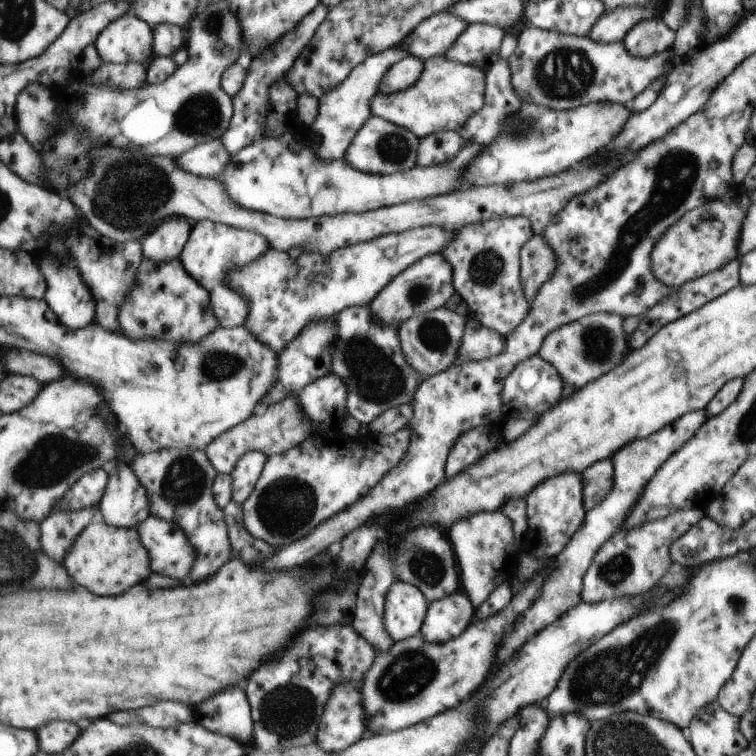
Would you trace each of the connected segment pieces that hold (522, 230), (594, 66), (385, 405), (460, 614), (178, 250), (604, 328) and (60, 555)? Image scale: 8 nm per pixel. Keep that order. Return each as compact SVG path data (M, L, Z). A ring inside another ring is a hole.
M522 216L484 220L454 228L454 240L440 252L454 273L456 296L464 299L469 316L503 336L514 333L529 311L528 299L520 284L520 250L534 234L530 220Z
M525 25L517 37L517 46L509 56L511 84L524 103L572 109L592 102L618 102L628 106L654 80L664 78L676 68L664 53L642 58L632 56L622 41L601 43L588 36L558 34Z
M368 306L348 308L336 316L336 340L332 342L332 366L330 370L340 376L347 384L347 415L353 416L361 424L371 424L380 414L388 409L408 404L415 398L415 393L422 387L424 376L419 373L403 352L399 328L382 326L374 320Z
M464 592L430 603L420 634L428 644L444 644L458 638L475 619L475 607Z
M186 217L168 219L143 240L145 256L158 264L181 259L193 230L194 223Z
M604 313L579 318L552 330L551 334L544 338L539 355L558 370L564 385L582 388L588 382L614 370L630 350L630 342L624 332L624 321L618 314Z
M86 508L82 512L55 511L41 523L43 545L48 556L63 563L76 540L84 534L96 517L97 508Z

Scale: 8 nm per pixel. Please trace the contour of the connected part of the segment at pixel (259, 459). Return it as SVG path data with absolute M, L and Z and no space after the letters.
M264 451L248 452L240 460L236 470L232 473L235 483L235 499L238 504L244 505L252 498L258 482L263 477L264 470L267 469L268 461L269 456L264 454Z

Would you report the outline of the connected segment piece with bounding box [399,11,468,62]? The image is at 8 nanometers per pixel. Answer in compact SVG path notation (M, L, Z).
M443 11L420 21L399 46L404 48L408 55L426 62L434 56L446 55L447 50L466 28L468 24L464 20L460 20L458 16L448 11Z

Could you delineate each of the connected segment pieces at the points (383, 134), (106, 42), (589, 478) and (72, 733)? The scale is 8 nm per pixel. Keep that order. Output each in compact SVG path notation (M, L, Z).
M372 115L370 121L356 133L347 150L346 160L352 166L370 174L391 175L414 169L418 164L420 139L412 131L388 122L388 119Z
M133 12L112 22L96 44L104 61L142 63L155 57L155 29Z
M610 460L596 462L592 470L584 470L583 504L587 511L598 506L614 484Z
M52 722L38 730L41 750L53 755L66 753L83 734L80 724L74 722Z

